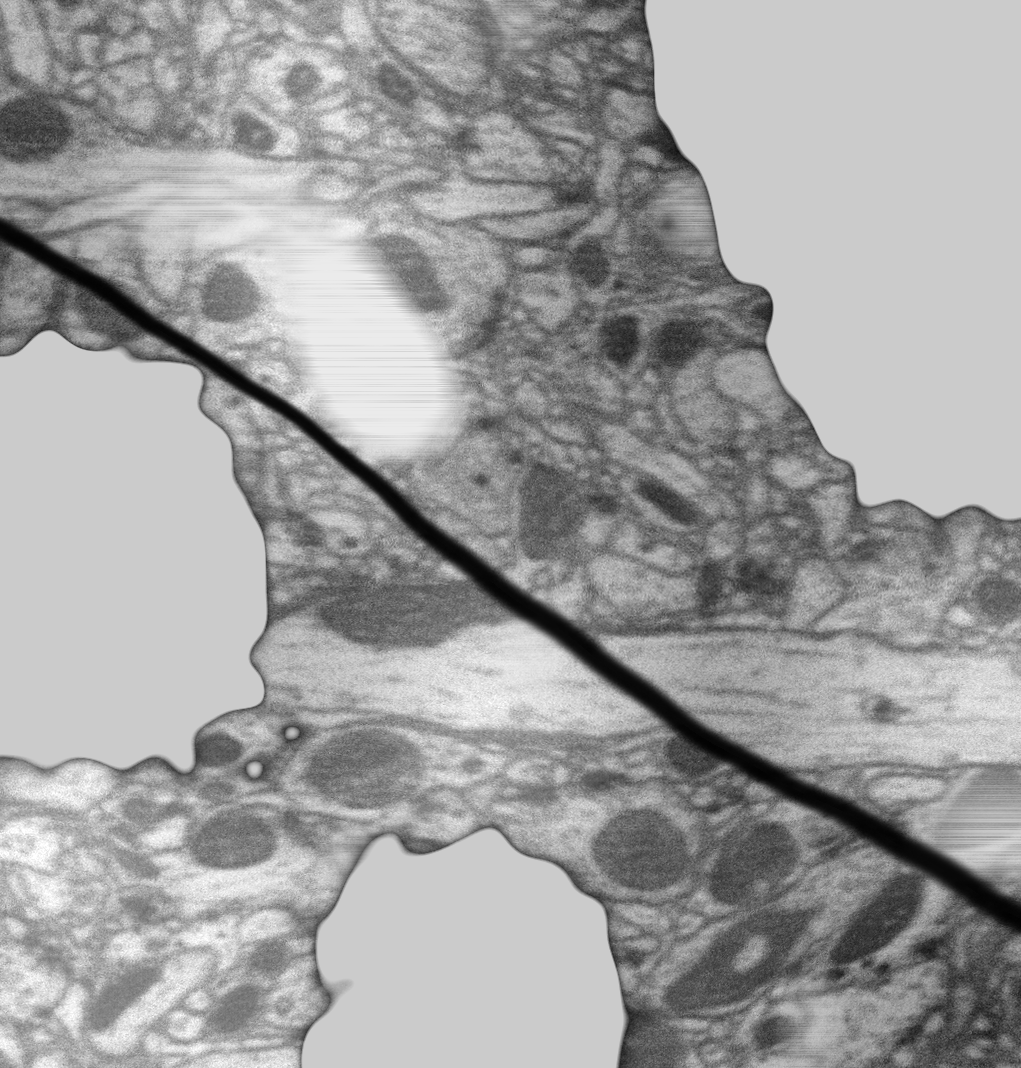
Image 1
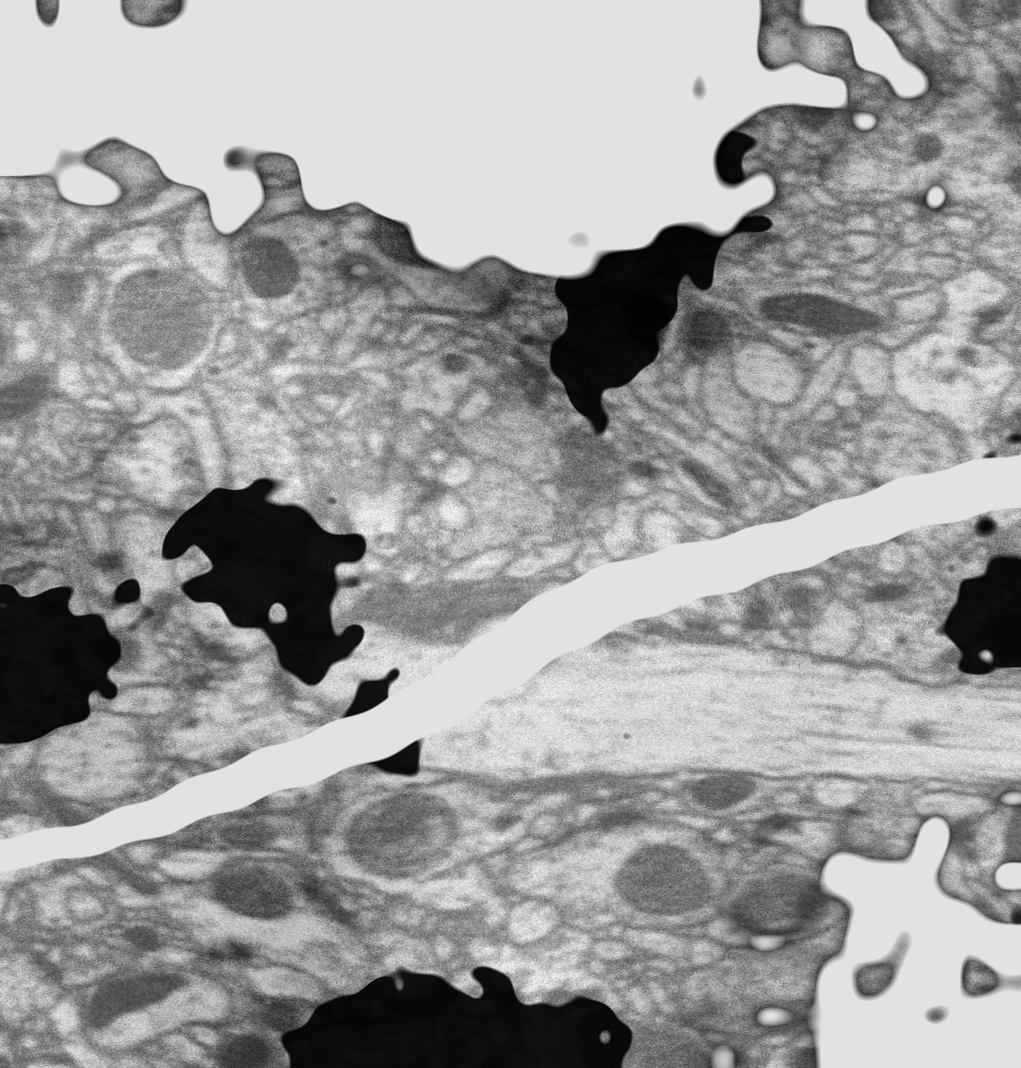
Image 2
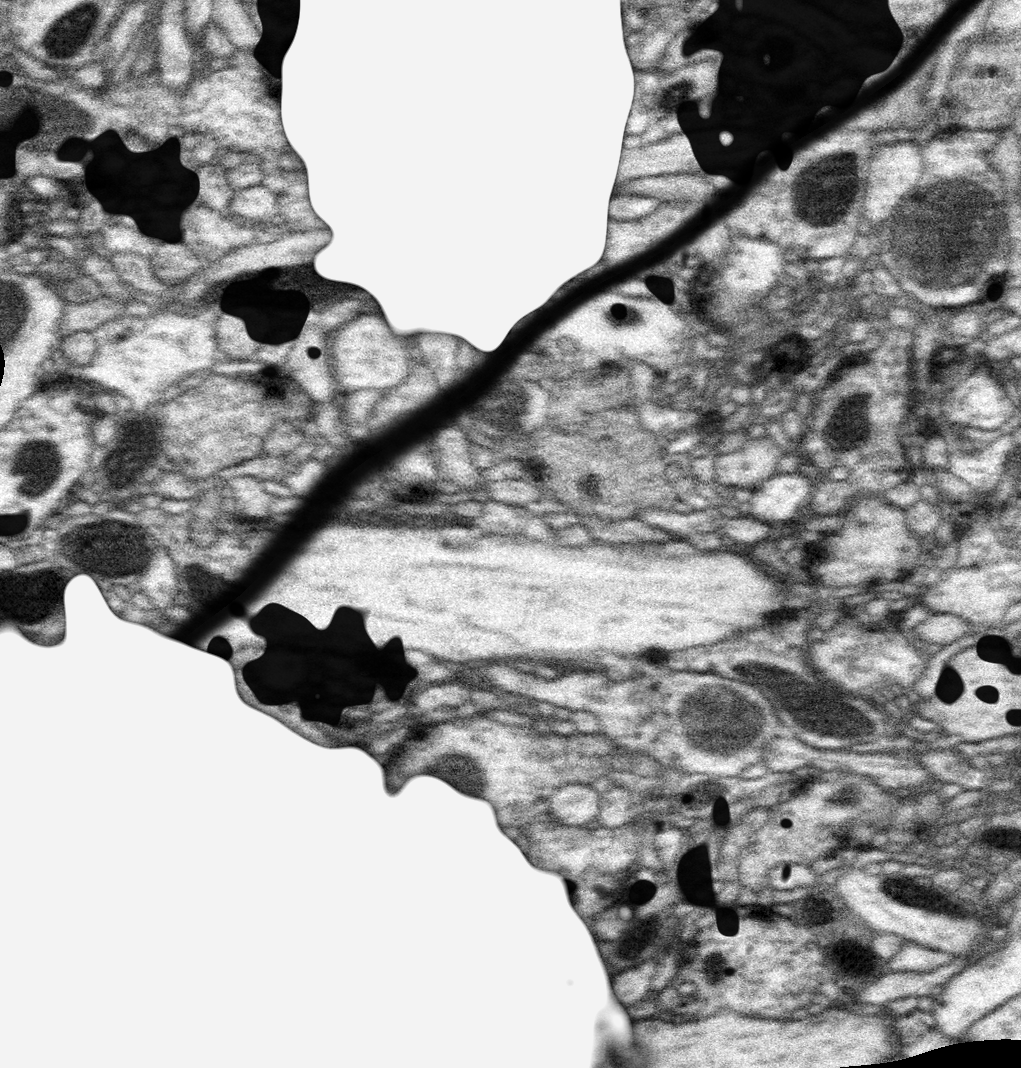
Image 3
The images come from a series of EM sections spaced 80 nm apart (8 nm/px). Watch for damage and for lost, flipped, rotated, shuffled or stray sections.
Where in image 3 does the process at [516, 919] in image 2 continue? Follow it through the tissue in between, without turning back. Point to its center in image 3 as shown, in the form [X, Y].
[576, 806]

